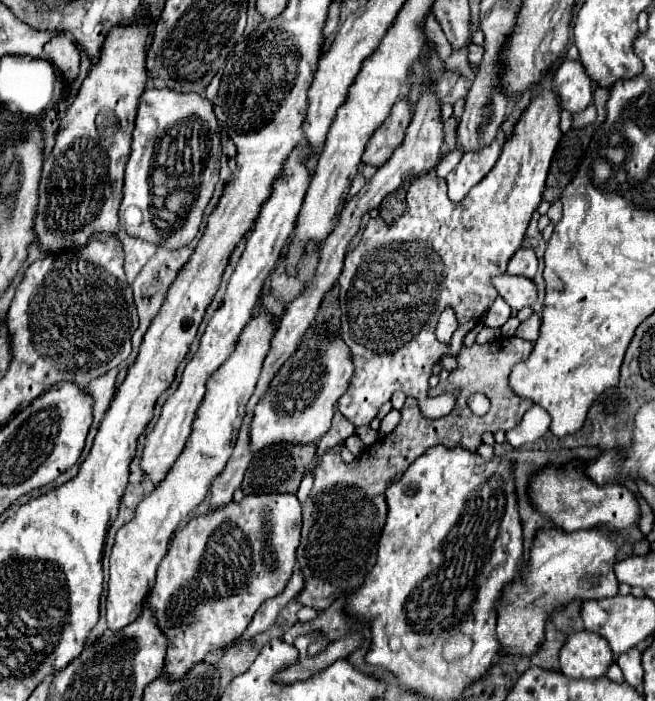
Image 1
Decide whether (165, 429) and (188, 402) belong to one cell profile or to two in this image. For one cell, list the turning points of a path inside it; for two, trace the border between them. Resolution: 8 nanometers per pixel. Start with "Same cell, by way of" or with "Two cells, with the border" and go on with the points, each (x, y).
Same cell, by way of (180, 417)

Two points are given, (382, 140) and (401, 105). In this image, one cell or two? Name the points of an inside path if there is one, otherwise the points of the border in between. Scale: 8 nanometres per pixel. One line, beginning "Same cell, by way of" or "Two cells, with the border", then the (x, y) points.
Same cell, by way of (381, 139)

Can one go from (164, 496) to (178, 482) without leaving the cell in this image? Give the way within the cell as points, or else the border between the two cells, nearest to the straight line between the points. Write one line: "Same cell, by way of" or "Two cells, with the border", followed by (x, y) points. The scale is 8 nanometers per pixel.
Same cell, by way of (168, 486)

